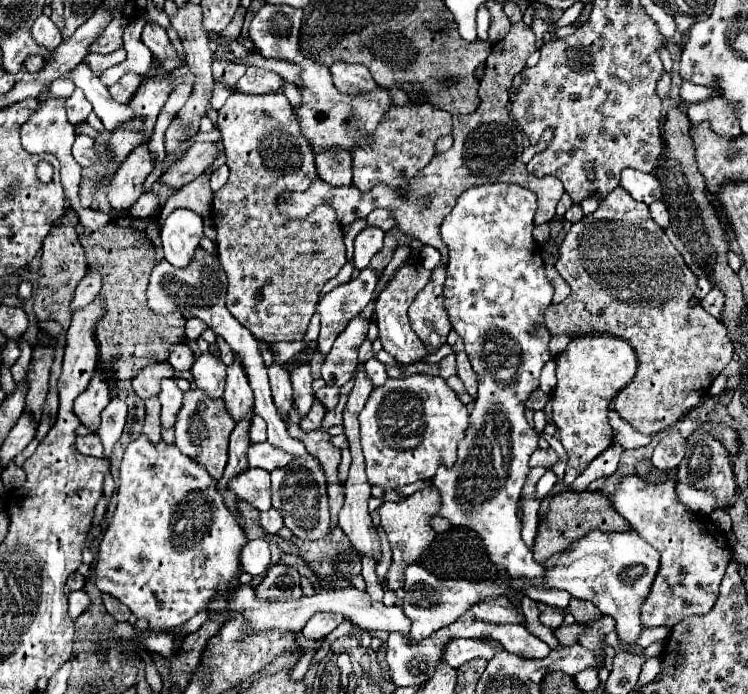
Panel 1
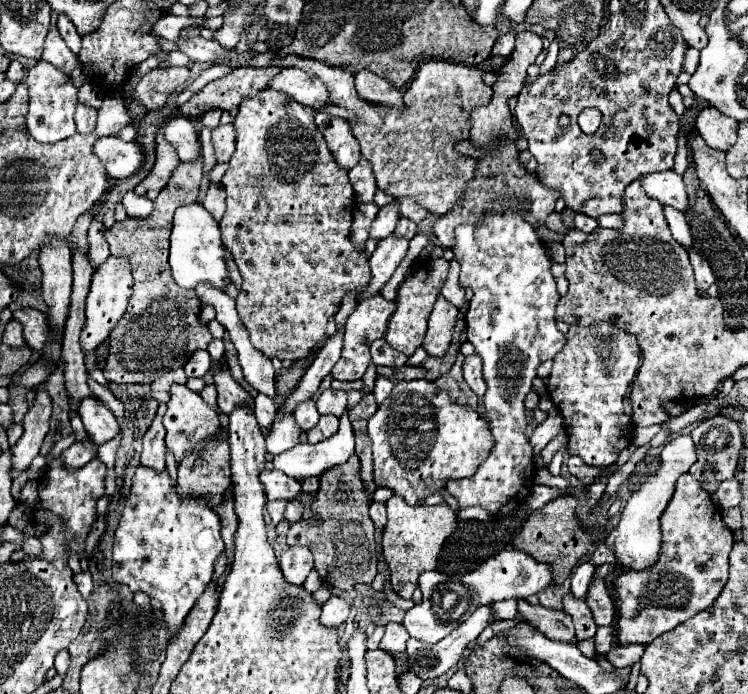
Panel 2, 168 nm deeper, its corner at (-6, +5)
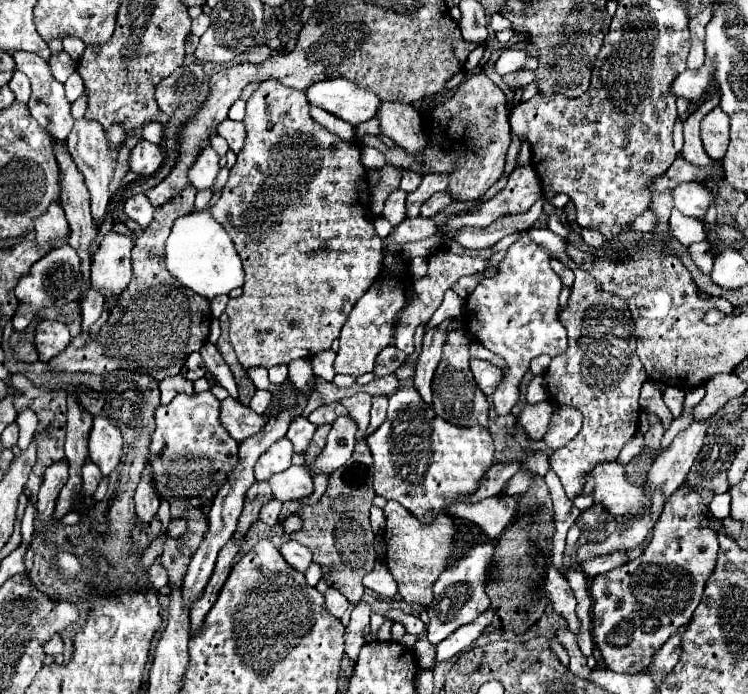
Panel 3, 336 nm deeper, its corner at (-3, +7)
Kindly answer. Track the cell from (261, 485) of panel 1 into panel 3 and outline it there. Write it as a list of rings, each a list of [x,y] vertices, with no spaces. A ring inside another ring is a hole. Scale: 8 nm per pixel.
[[[289,466],[285,472],[275,474],[271,480],[271,490],[277,500],[301,500],[313,494],[313,476],[307,466]]]

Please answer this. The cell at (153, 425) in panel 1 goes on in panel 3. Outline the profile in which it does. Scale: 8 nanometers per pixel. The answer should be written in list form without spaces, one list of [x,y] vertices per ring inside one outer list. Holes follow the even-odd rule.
[[[147,468],[143,470],[143,478],[135,492],[135,510],[137,510],[137,518],[141,518],[141,522],[151,522],[159,510],[159,500],[157,500],[157,494],[155,494]]]

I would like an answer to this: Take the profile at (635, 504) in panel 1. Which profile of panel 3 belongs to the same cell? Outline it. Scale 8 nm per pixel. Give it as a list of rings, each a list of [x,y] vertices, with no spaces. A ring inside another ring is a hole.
[[[679,488],[663,508],[653,538],[643,554],[615,570],[595,576],[593,590],[593,640],[609,670],[645,674],[653,654],[673,632],[689,624],[701,602],[707,578],[715,568],[719,542],[709,528],[699,494]]]

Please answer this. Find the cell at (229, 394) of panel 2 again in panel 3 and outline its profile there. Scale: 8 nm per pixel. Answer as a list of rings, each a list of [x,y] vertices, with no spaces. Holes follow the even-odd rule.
[[[225,398],[221,402],[221,422],[237,442],[243,442],[243,438],[259,434],[267,420],[235,398]]]

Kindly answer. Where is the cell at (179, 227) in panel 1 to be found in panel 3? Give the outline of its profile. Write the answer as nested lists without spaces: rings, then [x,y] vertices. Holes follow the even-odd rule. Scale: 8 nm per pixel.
[[[195,210],[187,216],[177,218],[177,222],[171,228],[171,236],[167,238],[165,252],[167,252],[167,258],[165,258],[167,270],[183,286],[205,296],[207,300],[219,294],[229,294],[233,288],[243,286],[245,274],[243,274],[241,258],[235,252],[235,244],[231,242],[225,228],[211,218],[209,210],[205,212]]]

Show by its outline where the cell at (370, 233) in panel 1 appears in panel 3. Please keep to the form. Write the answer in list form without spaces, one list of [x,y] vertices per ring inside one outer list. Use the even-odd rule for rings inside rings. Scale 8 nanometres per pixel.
[[[395,190],[389,194],[389,198],[385,200],[385,210],[383,216],[393,224],[401,224],[405,220],[405,200],[407,200],[407,192],[403,190]]]

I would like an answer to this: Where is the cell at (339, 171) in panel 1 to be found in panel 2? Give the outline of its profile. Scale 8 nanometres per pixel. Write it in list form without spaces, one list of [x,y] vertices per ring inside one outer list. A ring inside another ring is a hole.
[[[316,114],[316,126],[326,138],[328,150],[332,152],[336,164],[340,164],[340,168],[352,170],[360,160],[360,144],[352,136],[348,122],[338,116]]]

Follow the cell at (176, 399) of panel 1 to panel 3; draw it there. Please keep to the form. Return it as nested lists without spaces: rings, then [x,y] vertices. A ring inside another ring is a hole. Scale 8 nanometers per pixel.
[[[211,392],[201,394],[177,394],[167,406],[159,406],[155,412],[157,428],[153,432],[149,448],[149,464],[153,474],[153,484],[157,486],[159,500],[167,500],[171,506],[171,518],[185,518],[189,508],[207,508],[211,506],[217,490],[227,482],[229,474],[237,464],[237,442],[221,426],[219,420],[219,400]]]

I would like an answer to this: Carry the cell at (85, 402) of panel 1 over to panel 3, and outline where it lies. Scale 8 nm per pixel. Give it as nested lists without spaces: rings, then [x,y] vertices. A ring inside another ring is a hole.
[[[95,416],[89,436],[89,456],[101,468],[103,476],[109,476],[121,458],[121,432],[111,426],[107,418]]]

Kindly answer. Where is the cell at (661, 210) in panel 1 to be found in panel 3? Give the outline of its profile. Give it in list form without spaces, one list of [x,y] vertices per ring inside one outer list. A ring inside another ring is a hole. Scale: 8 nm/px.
[[[673,210],[673,212],[671,212],[669,226],[671,226],[675,238],[677,238],[681,244],[685,244],[685,246],[691,246],[691,244],[703,240],[703,238],[701,238],[703,222],[697,220],[697,218],[685,216],[685,214],[681,214],[679,210]]]

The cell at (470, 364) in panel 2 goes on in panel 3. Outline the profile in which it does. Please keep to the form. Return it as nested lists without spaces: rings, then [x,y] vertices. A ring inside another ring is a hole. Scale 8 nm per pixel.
[[[471,360],[471,372],[475,376],[477,386],[485,392],[485,396],[491,396],[503,378],[503,372],[485,360]]]

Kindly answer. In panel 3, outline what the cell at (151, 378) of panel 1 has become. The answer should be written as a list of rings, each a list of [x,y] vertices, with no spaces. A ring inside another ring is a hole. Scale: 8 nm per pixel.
[[[177,374],[177,376],[165,378],[165,380],[159,384],[159,390],[161,390],[161,404],[167,404],[167,402],[171,402],[179,392],[193,394],[193,384],[191,384],[187,378],[181,378],[181,374]]]

